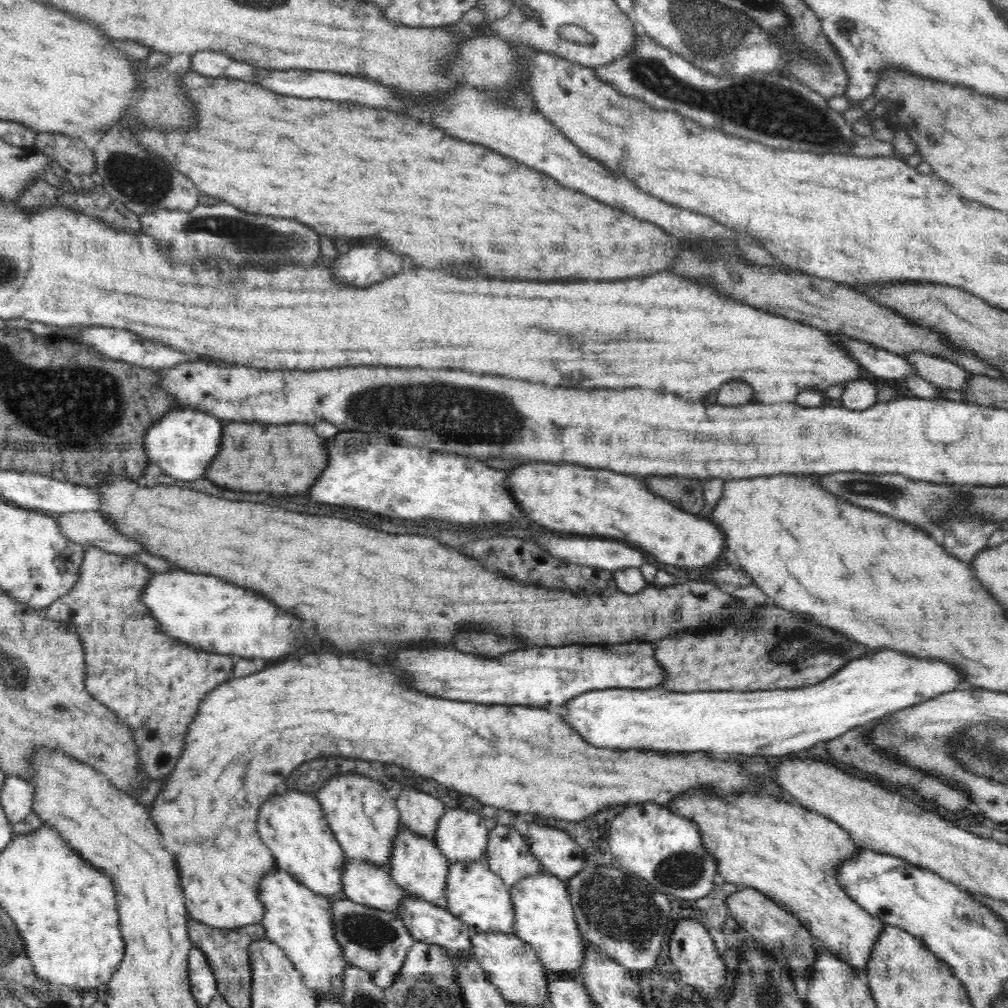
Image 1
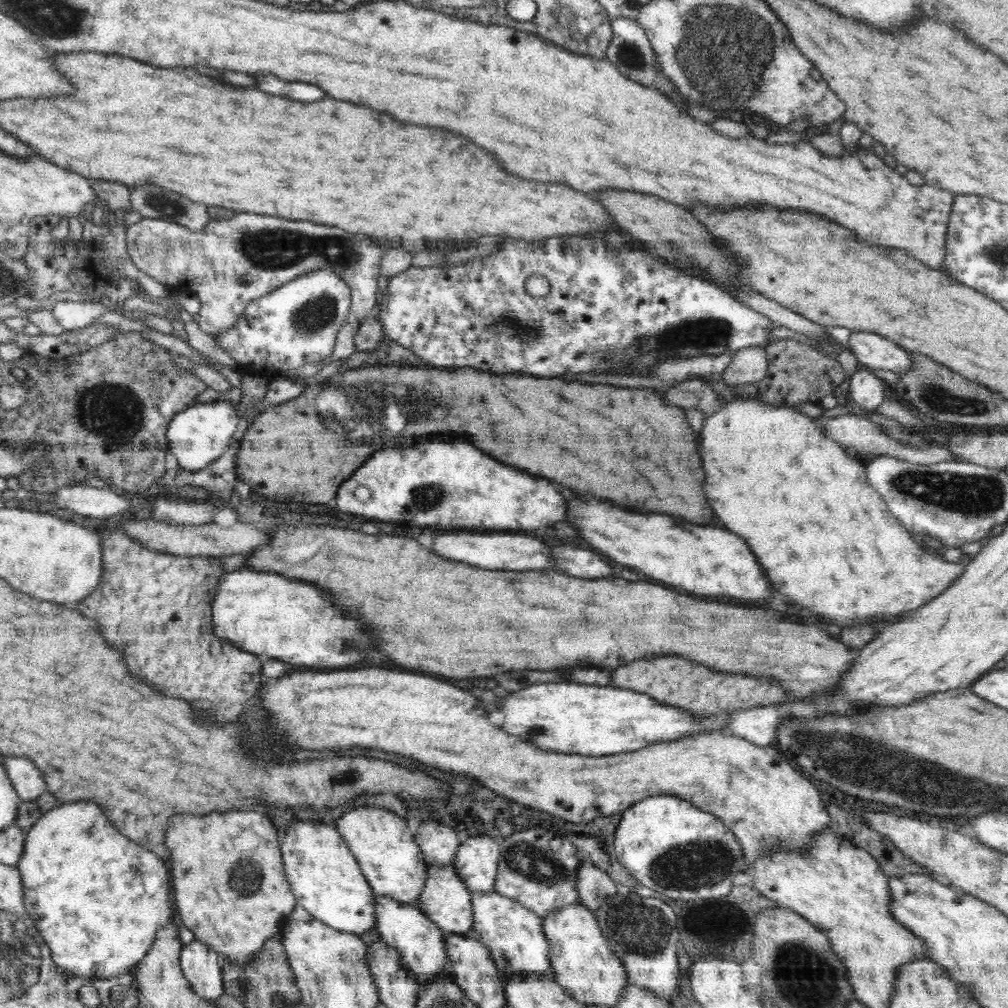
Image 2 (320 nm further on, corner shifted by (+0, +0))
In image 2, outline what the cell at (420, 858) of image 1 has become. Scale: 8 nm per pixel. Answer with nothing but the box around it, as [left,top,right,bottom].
[417,865,474,936]

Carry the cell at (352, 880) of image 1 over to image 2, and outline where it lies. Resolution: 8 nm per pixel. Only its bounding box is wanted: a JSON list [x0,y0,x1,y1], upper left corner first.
[375,896,450,984]

